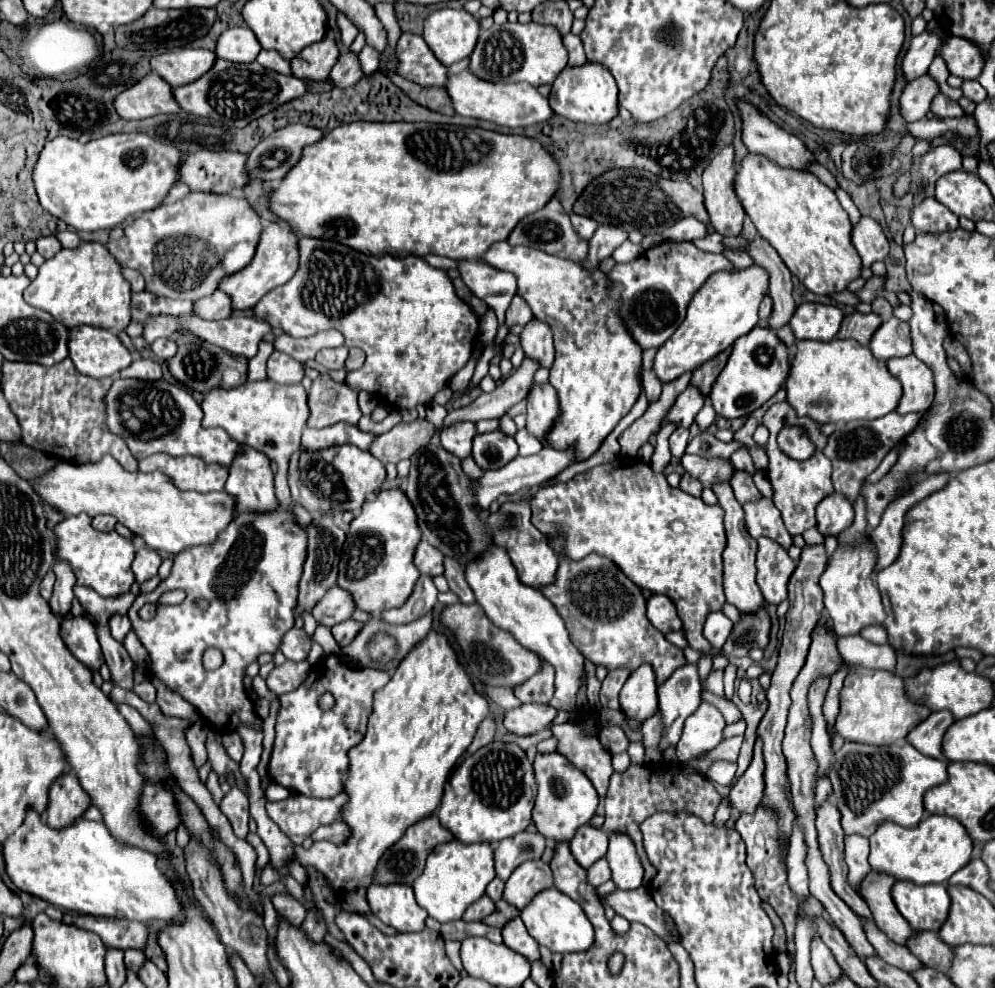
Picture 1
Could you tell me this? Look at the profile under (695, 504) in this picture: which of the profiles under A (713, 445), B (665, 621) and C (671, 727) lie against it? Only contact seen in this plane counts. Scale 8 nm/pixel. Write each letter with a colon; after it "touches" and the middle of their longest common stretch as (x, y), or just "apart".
A: apart
B: touches (673, 604)
C: touches (698, 675)

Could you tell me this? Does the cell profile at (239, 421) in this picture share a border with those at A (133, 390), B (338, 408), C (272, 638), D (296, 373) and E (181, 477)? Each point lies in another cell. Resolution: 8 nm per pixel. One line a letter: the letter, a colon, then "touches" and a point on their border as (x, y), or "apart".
A: touches (216, 426)
B: touches (309, 408)
C: touches (284, 508)
D: touches (282, 383)
E: apart

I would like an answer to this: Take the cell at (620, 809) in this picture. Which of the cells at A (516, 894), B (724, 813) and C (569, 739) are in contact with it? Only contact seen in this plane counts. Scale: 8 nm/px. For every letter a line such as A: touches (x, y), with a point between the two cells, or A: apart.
A: apart
B: touches (716, 809)
C: touches (608, 784)

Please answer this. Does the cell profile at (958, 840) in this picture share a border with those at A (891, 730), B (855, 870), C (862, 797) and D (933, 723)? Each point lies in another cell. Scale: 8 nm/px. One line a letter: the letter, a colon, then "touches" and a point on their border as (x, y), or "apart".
A: apart
B: touches (868, 853)
C: touches (897, 824)
D: apart

